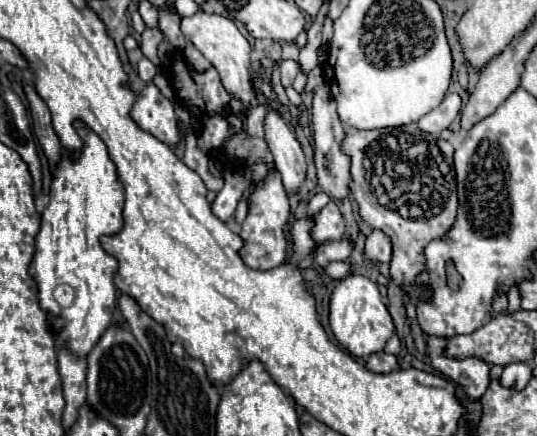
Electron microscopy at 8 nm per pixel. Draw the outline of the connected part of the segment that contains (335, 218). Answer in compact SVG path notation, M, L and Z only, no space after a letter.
M331 200L317 214L313 214L311 220L313 220L311 236L313 236L315 246L321 246L321 244L333 242L333 240L343 240L343 236L345 236L345 220L343 220L335 200Z

